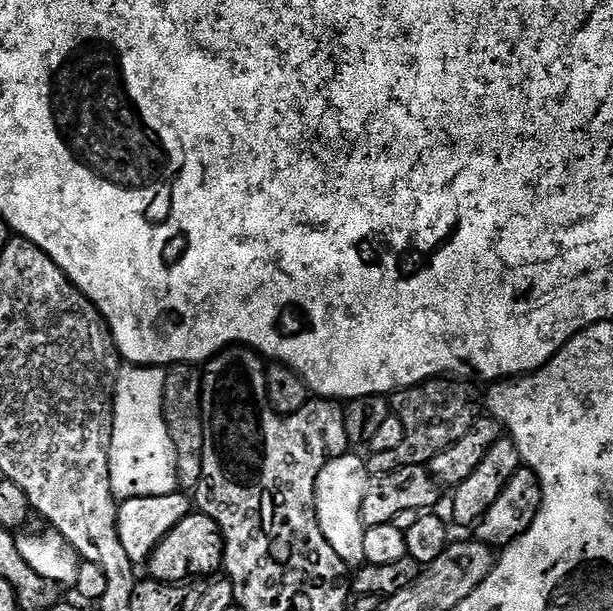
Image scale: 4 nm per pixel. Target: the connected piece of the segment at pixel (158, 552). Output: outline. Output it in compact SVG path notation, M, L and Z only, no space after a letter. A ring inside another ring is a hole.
M193 510L178 522L178 526L174 526L174 530L170 530L170 534L166 534L166 538L162 538L162 542L158 542L148 559L146 571L151 579L163 584L188 584L203 576L215 577L223 566L224 539L218 522L202 511Z

